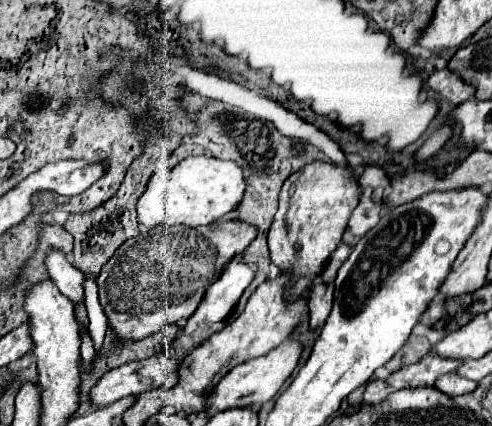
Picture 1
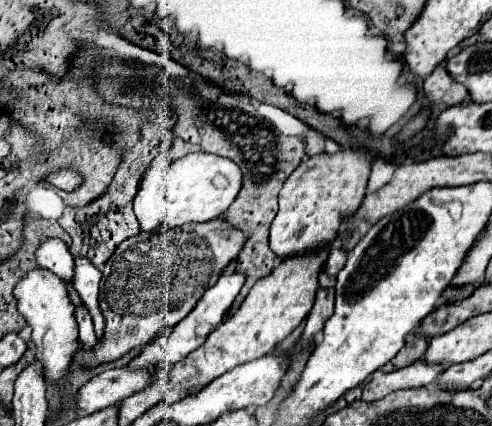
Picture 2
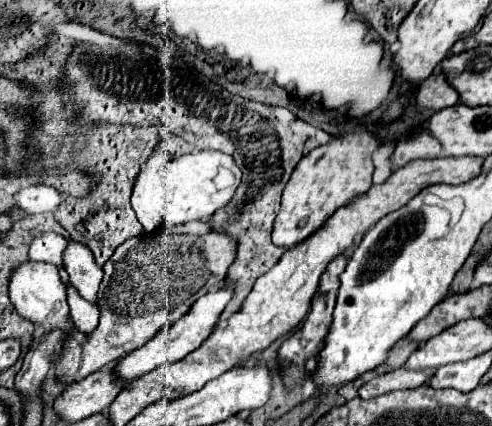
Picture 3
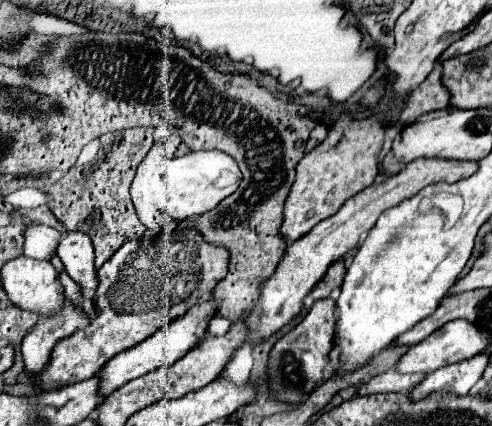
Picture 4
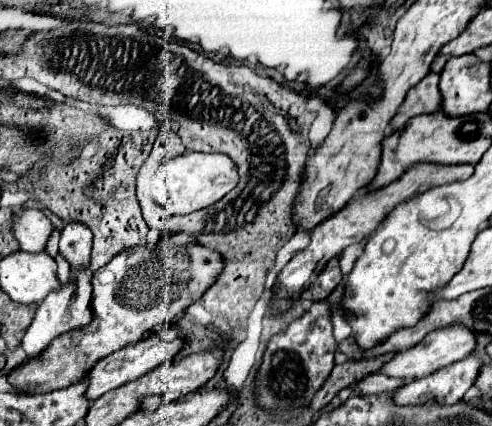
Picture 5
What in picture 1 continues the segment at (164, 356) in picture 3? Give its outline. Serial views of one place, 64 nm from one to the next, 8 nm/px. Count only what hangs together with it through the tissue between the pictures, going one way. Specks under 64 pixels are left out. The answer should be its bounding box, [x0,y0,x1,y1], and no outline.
[172,254,254,358]

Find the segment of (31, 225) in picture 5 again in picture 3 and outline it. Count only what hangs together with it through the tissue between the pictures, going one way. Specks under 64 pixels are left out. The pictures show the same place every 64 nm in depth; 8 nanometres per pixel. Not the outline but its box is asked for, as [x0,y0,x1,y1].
[30,232,66,268]

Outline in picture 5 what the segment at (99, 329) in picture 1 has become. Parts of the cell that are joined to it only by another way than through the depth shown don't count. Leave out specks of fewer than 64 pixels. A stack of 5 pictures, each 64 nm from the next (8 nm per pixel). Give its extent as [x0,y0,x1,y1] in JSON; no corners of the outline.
[60,222,92,272]

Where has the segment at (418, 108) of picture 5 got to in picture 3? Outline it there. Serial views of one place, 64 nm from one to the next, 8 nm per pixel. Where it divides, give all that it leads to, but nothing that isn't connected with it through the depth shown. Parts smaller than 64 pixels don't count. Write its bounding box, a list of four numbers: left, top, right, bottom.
[416,66,460,110]

